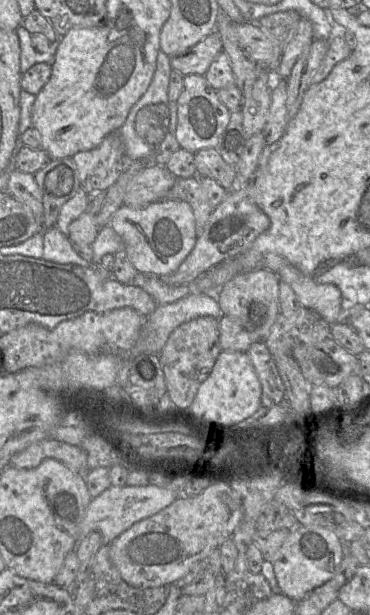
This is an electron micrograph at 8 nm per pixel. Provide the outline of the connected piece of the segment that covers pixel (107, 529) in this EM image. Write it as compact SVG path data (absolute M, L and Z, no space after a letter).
M153 484L141 486L113 486L92 498L79 524L79 540L90 532L97 531L102 535L103 544L112 542L136 522L151 517L171 505L178 495L170 489Z

